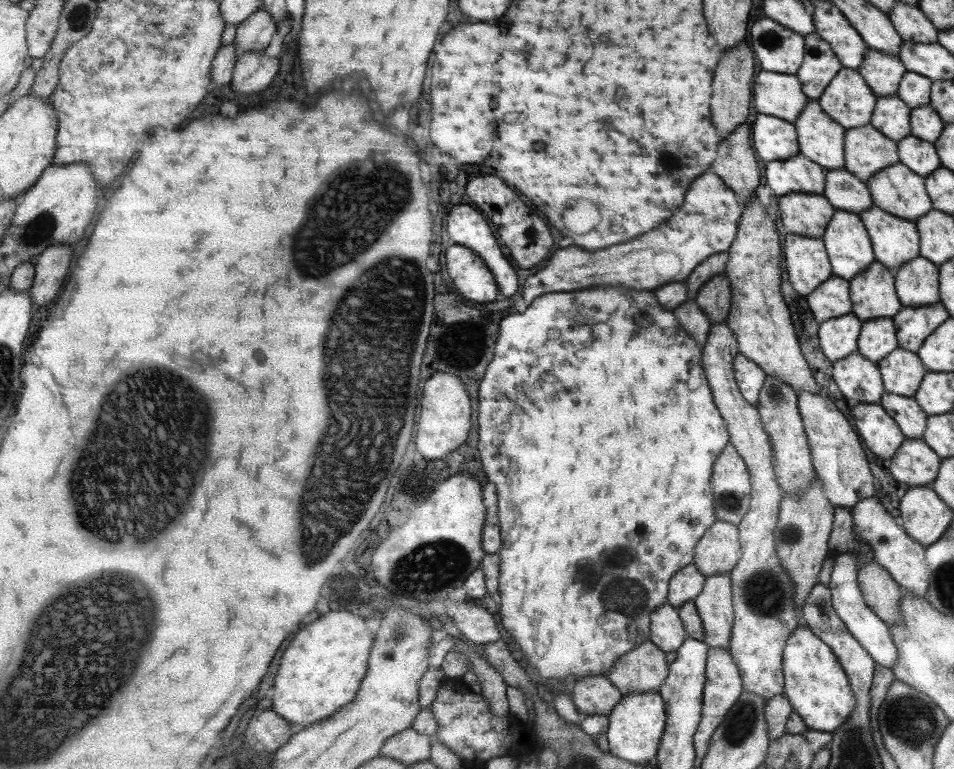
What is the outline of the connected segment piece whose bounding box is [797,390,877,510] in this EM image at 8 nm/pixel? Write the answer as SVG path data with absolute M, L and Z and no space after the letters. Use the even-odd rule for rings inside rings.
M798 390L797 399L805 423L805 433L812 448L814 470L825 486L829 502L835 508L842 506L850 510L861 501L873 498L877 494L876 479L868 466L860 438L852 430L852 424L846 420L846 416L821 392L812 394Z

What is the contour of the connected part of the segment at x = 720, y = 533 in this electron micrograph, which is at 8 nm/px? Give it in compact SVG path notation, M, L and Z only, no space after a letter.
M717 520L697 542L693 565L707 578L722 573L731 574L741 561L744 548L740 542L740 527Z

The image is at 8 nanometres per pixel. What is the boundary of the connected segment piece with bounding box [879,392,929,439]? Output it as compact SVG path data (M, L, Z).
M886 392L879 402L897 421L908 438L923 439L929 415L914 397Z

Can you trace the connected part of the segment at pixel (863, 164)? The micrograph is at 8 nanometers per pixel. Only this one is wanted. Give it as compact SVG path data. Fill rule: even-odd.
M861 126L845 132L845 169L868 184L873 174L898 164L900 152L894 140L877 127Z

